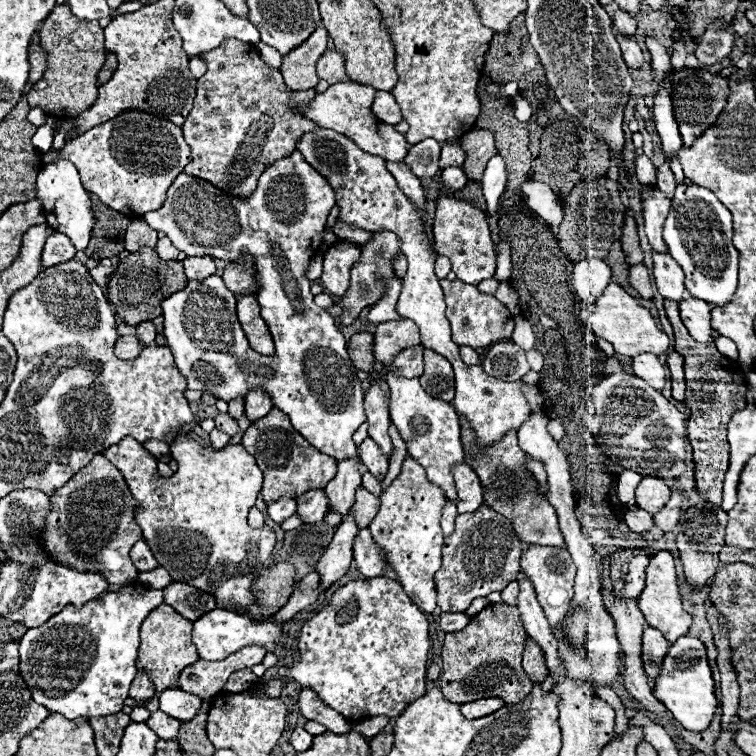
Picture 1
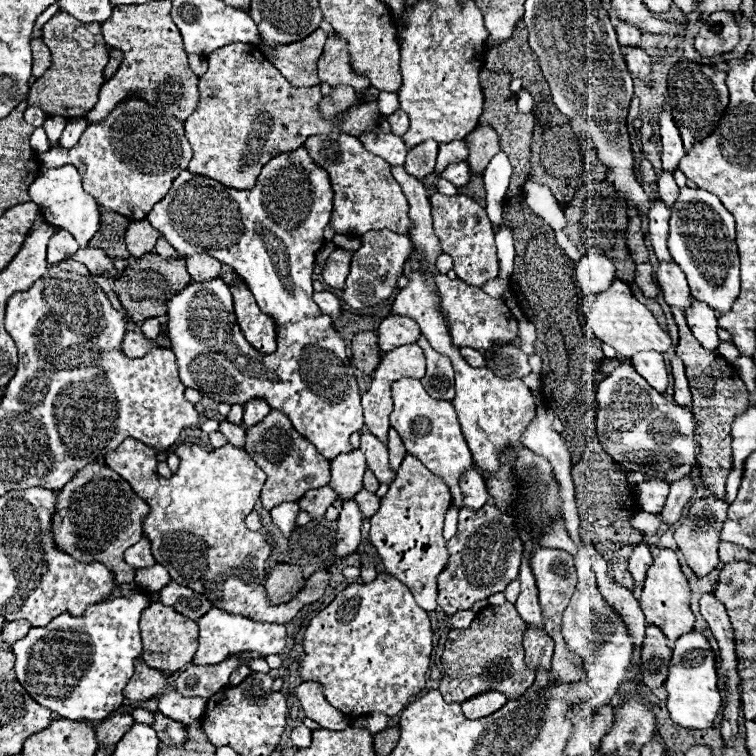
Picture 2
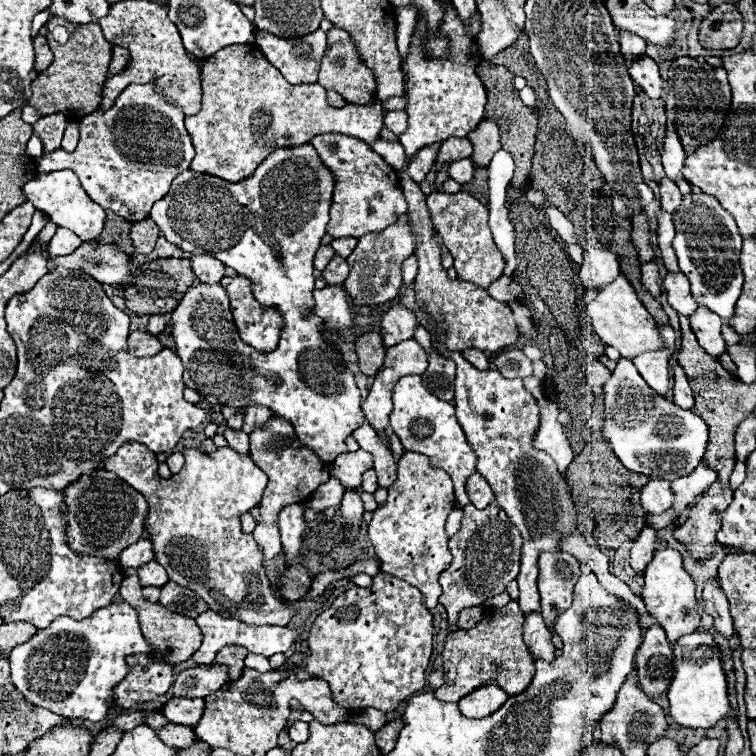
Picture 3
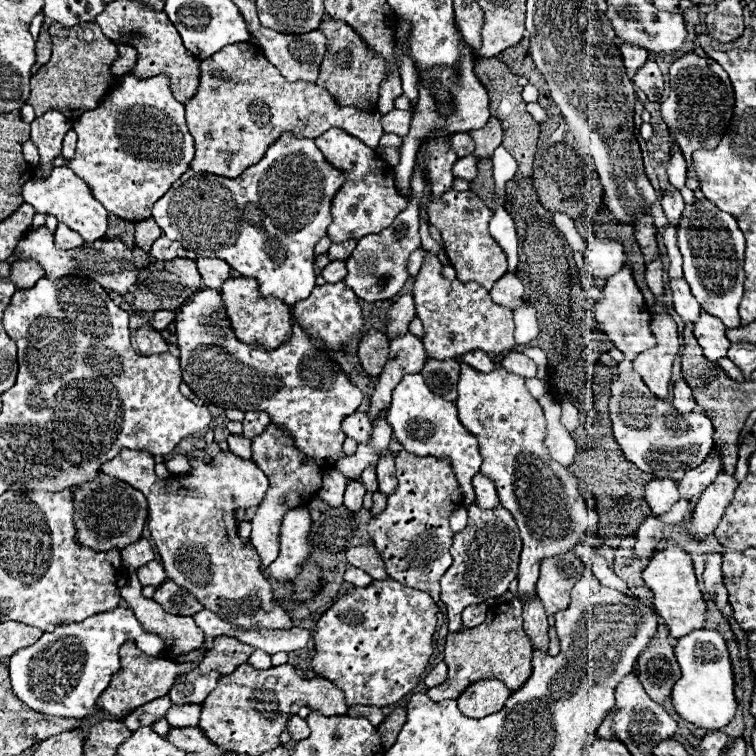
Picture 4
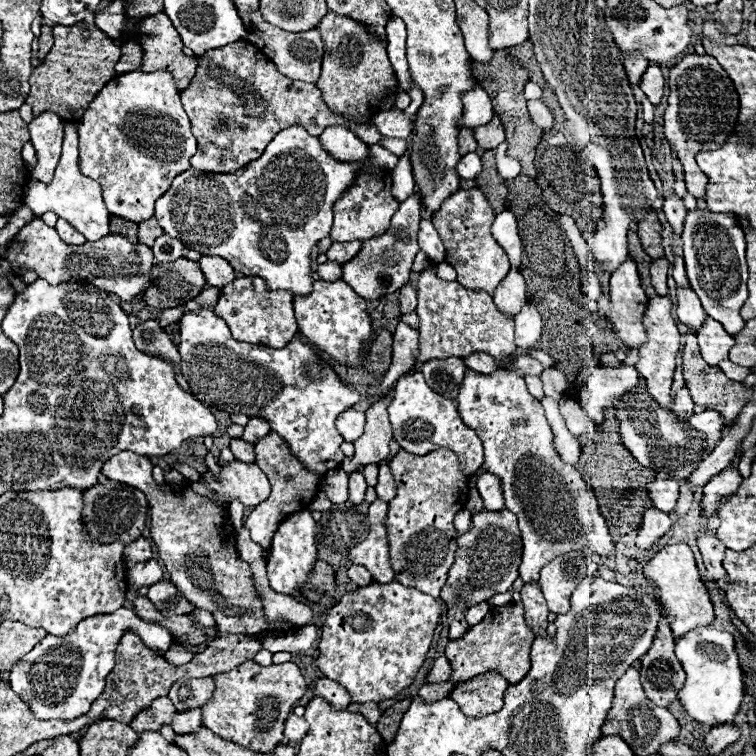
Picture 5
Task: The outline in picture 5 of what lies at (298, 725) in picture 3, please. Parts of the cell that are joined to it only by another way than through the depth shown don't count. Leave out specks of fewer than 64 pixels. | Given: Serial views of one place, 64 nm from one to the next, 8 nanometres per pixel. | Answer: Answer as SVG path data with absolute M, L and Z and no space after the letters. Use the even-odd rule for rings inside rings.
M290 714L290 718L286 720L286 726L284 726L284 740L286 742L298 742L302 740L304 736L308 734L308 724L302 716L296 716L296 714Z

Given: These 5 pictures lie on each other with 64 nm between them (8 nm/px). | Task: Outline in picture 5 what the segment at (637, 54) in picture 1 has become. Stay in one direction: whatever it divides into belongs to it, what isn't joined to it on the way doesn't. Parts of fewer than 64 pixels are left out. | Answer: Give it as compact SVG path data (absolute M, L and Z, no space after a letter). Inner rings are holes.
M650 64L648 66L648 70L642 76L640 88L644 90L644 94L648 96L648 100L652 104L660 104L662 102L662 96L664 96L664 76L662 76L658 64Z

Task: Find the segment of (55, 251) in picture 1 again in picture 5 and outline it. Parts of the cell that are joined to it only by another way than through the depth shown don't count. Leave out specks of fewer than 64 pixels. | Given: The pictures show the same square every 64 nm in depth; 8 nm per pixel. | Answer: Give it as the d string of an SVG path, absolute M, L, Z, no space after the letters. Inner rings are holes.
M58 220L54 228L58 230L60 238L62 238L66 244L84 244L84 242L86 242L86 238L84 238L70 222L66 222L66 220Z

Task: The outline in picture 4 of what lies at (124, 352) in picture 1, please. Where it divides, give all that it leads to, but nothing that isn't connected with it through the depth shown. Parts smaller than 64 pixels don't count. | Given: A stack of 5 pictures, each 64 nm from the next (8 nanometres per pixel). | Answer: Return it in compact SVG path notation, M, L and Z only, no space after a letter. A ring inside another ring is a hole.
M144 324L138 330L132 332L132 346L142 354L142 356L150 356L150 354L164 354L170 352L170 346L166 344L166 340L162 338L162 334L152 328L152 324Z

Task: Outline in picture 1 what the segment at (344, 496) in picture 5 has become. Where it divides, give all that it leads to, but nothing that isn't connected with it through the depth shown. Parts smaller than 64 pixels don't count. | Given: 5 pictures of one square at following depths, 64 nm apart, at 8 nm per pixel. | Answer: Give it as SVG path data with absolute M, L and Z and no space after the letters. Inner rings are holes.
M312 490L306 492L304 496L296 498L298 504L298 514L302 516L302 520L306 524L314 524L314 522L322 522L328 510L328 498L324 490Z

